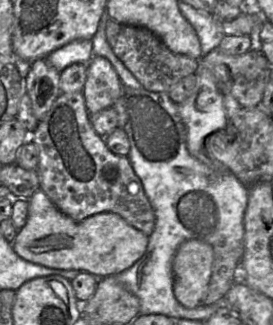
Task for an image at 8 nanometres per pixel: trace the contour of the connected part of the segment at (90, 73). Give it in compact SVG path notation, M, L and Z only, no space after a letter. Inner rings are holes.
M93 56L87 65L87 80L83 88L89 114L112 107L122 95L123 87L111 62L104 57Z

